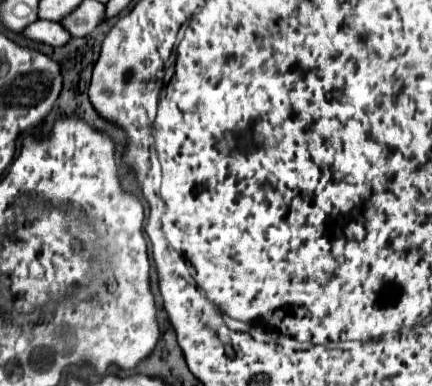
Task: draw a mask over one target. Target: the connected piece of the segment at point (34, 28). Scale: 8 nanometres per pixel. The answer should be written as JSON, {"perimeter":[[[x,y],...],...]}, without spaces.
{"perimeter":[[[42,19],[28,25],[24,29],[24,35],[32,41],[40,41],[40,43],[46,43],[46,45],[52,45],[52,47],[62,47],[72,39],[72,35],[68,31],[64,31],[64,27],[60,23],[42,21]]]}

